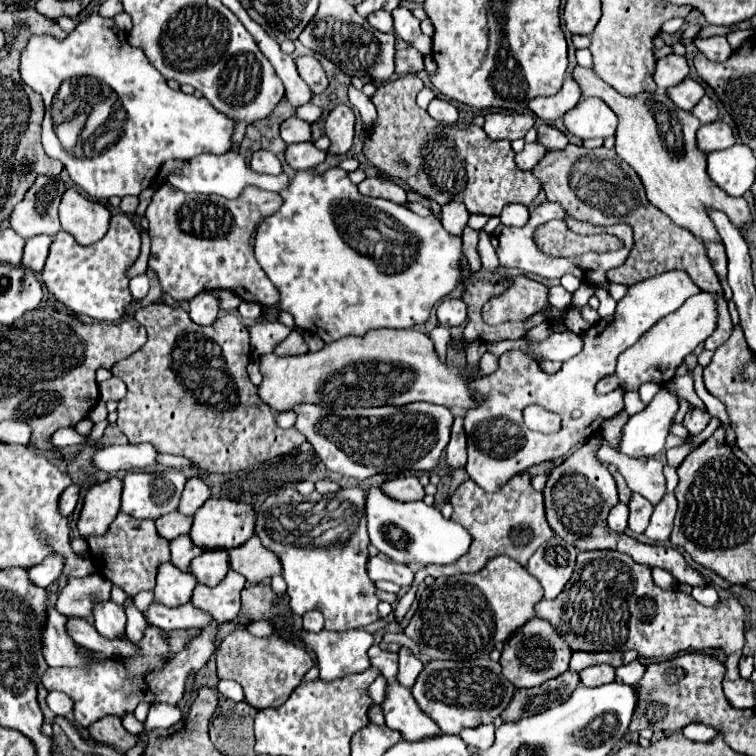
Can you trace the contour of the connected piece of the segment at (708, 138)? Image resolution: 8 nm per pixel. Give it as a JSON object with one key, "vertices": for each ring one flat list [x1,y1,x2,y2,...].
{"vertices":[[721,120,699,126,699,130,697,130,697,146,705,154,715,152,715,150,725,150,733,142,735,142,735,138,733,138,733,132,731,132,729,124,721,122]]}

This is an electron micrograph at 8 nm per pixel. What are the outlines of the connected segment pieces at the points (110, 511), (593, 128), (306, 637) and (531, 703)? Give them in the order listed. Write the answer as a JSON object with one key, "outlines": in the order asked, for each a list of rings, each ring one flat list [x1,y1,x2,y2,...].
{"outlines":[[[109,478,107,482,95,484,87,496,85,504,77,522,81,538,89,536,103,536,105,530,109,530,111,522,115,520,121,504,121,480]],[[583,98,563,120,567,130,581,140,607,138,613,136,617,128,617,116,601,98]],[[303,630,299,636,299,642,315,652,317,666,319,666,319,680,331,682,347,674,365,672,371,666,367,658,367,650,373,644,373,636,365,630,345,630,345,632,329,632,329,630,307,632]],[[567,670,561,676,543,682,541,686,535,686,529,690,517,690,509,706,501,712,501,720,513,722,519,718,541,714,553,706,559,706,573,694,579,682,581,682,579,674]]]}

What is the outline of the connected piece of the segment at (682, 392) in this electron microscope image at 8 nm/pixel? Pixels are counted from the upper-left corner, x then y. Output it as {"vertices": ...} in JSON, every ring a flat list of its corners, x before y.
{"vertices":[[683,376,683,378,679,378,677,382,675,382,675,394,679,396,679,398,685,398,689,404,693,404,695,408,705,408,705,404,703,404,703,400,695,394,695,390,693,390,693,378,691,376]]}

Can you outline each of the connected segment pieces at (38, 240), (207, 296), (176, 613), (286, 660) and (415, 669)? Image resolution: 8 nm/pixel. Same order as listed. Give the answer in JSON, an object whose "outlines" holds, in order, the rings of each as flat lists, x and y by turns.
{"outlines":[[[35,236,29,238,25,244,25,252,21,258,21,264,33,272,39,272,47,260,47,252,51,246,51,236]],[[201,292,193,300,189,300,189,316,195,324,209,326,219,316,219,296,217,292]],[[151,604,147,610,147,622,159,626,163,630,177,630,177,628,203,628,205,624,213,624,213,618,193,604,183,604,177,608,167,608,163,604]],[[243,628,231,632,221,642,221,648,217,652,219,678,239,682,245,692,245,702,249,702,257,710,281,706,291,696,291,692,301,684,301,678,311,666,313,660,303,646,293,644,277,634,273,634,271,638,255,638]],[[401,646,401,650,399,650,399,682,405,688,411,688,421,672,421,668,423,668,423,662,413,652,407,652,405,646]]]}

